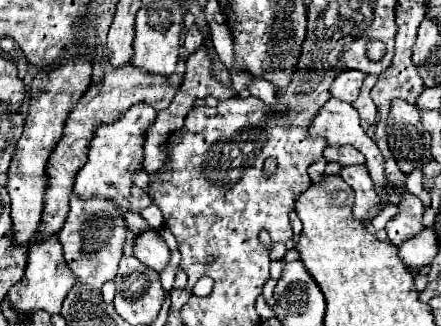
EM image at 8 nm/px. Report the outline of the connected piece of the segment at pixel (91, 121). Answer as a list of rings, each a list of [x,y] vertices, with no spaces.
[[[185,55],[179,57],[177,69],[169,75],[169,77],[161,77],[155,73],[145,73],[143,69],[129,65],[123,65],[119,69],[113,69],[109,73],[105,73],[101,79],[93,81],[89,85],[89,89],[83,93],[83,97],[77,101],[77,105],[73,107],[73,111],[69,113],[67,121],[65,121],[65,129],[63,129],[63,137],[61,141],[55,145],[45,175],[47,175],[47,189],[45,189],[45,197],[43,197],[43,219],[41,225],[37,229],[39,237],[47,239],[51,235],[57,235],[65,223],[67,211],[69,211],[69,193],[73,191],[73,181],[77,171],[87,163],[87,145],[93,137],[93,129],[95,125],[103,125],[103,123],[113,123],[119,113],[125,113],[129,107],[137,105],[137,103],[147,103],[151,105],[155,111],[163,111],[169,107],[169,103],[173,101],[181,81],[185,75]]]

